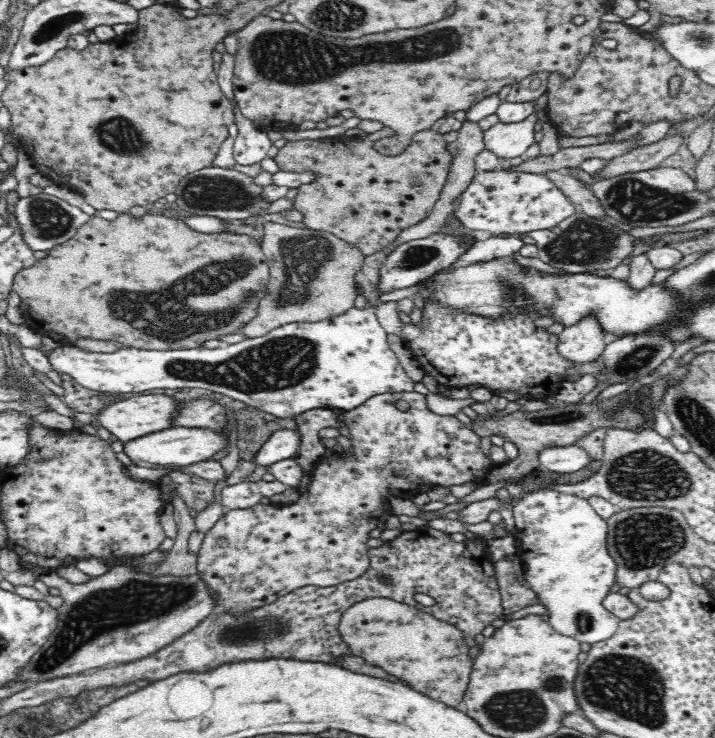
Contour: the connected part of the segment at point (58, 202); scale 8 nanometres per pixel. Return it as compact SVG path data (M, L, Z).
M40 193L25 198L19 198L15 205L15 218L26 246L38 250L50 250L55 246L64 244L66 240L74 238L78 228L88 222L91 216L80 208L46 193Z

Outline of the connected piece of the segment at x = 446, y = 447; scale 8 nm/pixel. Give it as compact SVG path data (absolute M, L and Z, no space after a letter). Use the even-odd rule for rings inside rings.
M416 391L377 394L360 406L344 411L342 421L348 427L354 454L343 453L316 466L311 472L312 482L301 491L296 502L259 503L248 509L227 510L220 521L205 533L197 553L197 574L213 592L218 612L240 617L303 586L327 587L354 580L369 568L368 534L383 529L392 514L390 496L411 500L419 492L426 492L434 486L484 483L494 466L486 450L486 440L460 422L456 415L442 416L432 412L424 396ZM397 400L408 402L409 409L396 408L394 402Z

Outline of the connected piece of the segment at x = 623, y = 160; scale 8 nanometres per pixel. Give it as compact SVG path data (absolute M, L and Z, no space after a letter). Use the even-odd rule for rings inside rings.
M670 136L642 149L632 149L616 158L607 160L605 165L591 178L610 178L629 172L640 172L658 167L668 156L676 154L685 140L681 136Z

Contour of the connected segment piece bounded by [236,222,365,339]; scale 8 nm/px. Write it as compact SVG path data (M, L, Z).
M266 222L264 230L261 249L270 272L266 296L260 300L256 316L236 333L243 334L246 339L256 338L291 322L318 322L354 307L355 275L365 260L358 247L328 231L308 227L300 229Z

